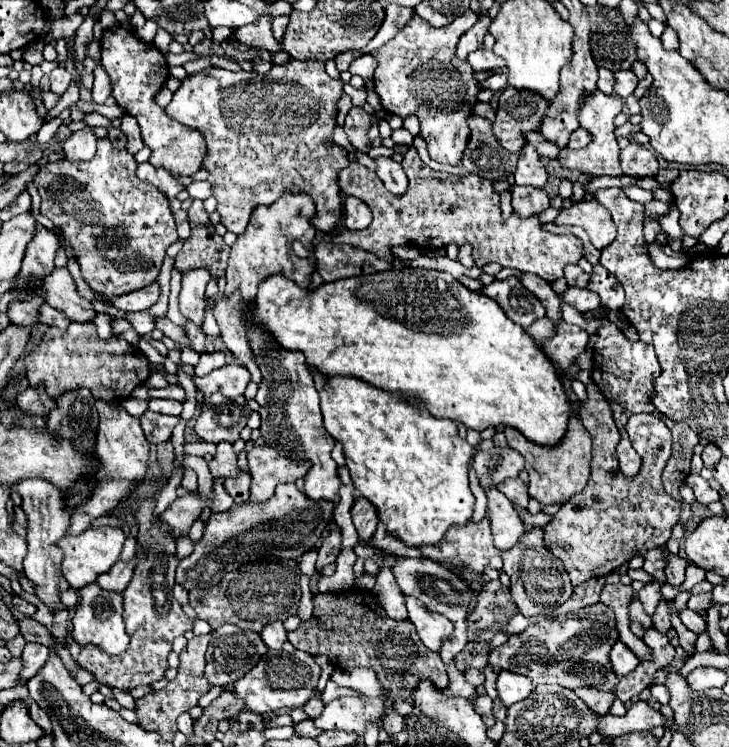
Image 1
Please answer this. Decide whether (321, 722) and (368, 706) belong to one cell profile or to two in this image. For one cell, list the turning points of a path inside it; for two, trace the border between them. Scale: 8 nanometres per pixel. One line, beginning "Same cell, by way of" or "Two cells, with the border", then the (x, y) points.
Same cell, by way of (327, 720), (362, 717)

